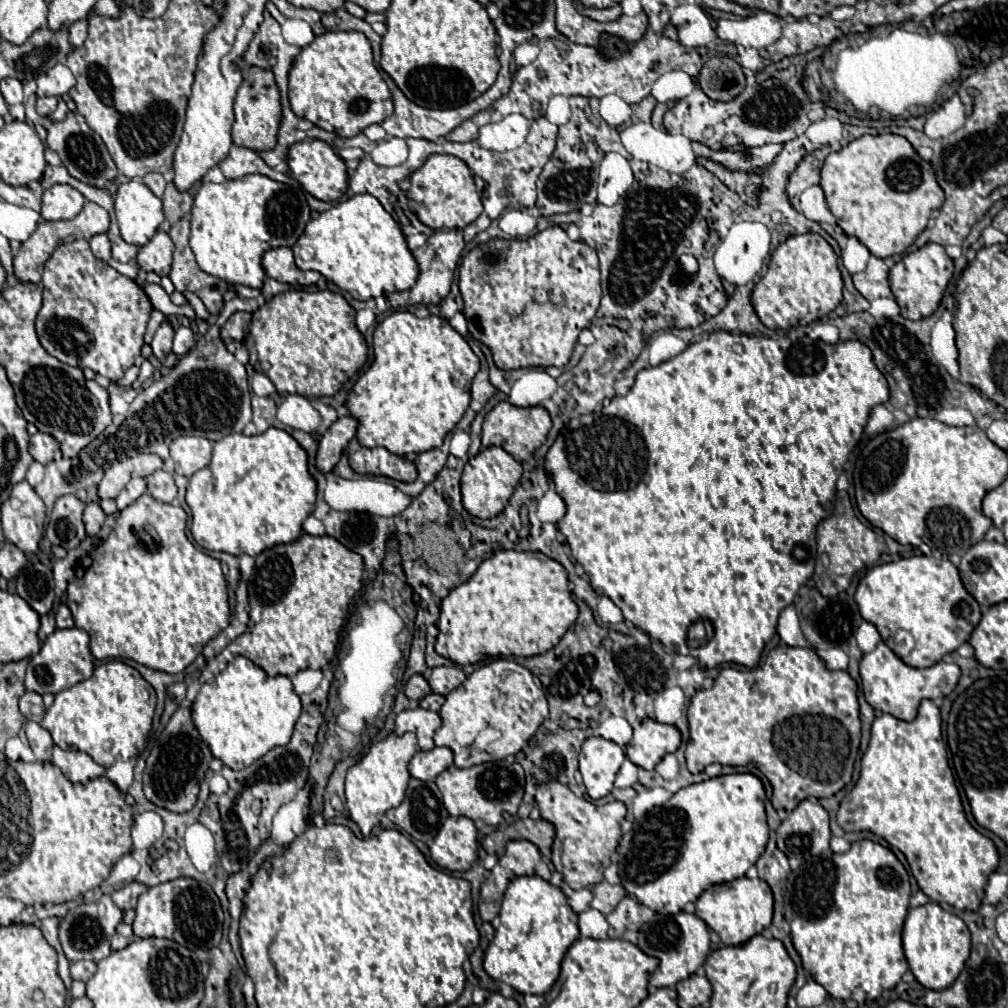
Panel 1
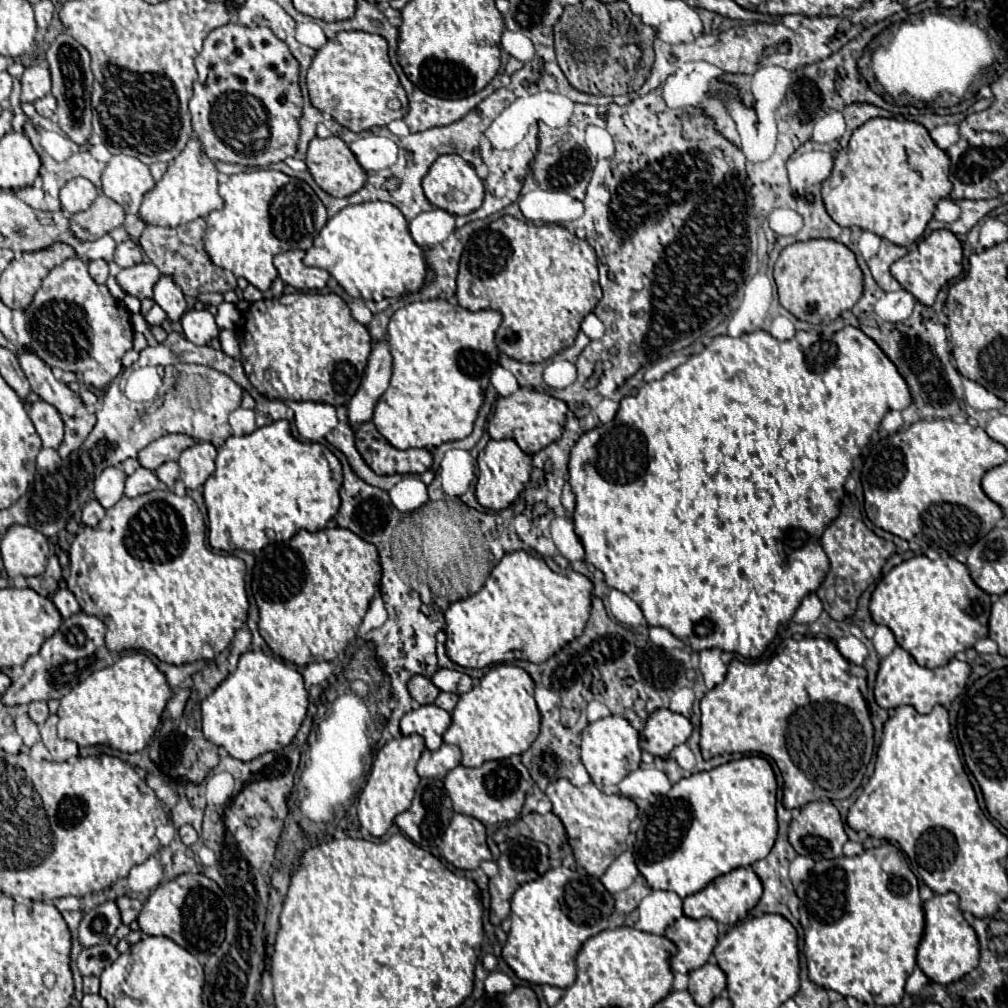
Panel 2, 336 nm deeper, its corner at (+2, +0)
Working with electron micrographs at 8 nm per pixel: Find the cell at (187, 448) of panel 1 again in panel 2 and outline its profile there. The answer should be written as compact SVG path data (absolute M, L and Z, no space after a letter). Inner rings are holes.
M196 442L180 454L180 480L186 488L202 488L206 478L214 472L216 448L210 442Z

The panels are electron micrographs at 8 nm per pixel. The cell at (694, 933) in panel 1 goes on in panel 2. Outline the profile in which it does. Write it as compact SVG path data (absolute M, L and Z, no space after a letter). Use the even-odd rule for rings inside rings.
M682 916L666 928L664 936L678 946L678 954L670 962L672 970L688 974L708 962L718 942L718 928L712 918L694 920Z

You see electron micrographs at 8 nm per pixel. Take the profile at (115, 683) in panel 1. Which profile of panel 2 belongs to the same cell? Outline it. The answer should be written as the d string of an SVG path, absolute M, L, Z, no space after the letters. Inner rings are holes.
M124 654L112 666L90 674L60 700L58 736L74 740L78 746L100 744L118 752L140 752L156 732L172 694L164 674L146 654Z

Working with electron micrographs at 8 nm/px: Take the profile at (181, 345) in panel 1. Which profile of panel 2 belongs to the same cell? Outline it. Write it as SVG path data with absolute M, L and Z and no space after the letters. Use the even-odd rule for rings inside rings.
M190 310L182 316L180 324L182 324L184 336L198 346L206 346L210 344L212 338L218 336L214 316L208 310Z

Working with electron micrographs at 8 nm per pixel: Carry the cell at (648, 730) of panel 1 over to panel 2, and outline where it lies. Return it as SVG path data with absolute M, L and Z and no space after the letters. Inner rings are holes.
M660 708L652 712L642 730L642 748L658 758L668 758L674 746L684 744L692 734L692 724L686 716Z

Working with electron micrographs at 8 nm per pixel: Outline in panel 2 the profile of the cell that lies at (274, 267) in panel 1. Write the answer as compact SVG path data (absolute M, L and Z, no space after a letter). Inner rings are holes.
M288 250L288 252L282 252L274 258L274 266L276 266L282 282L290 284L302 292L324 290L330 274L322 268L304 266L302 258L304 258L302 250Z

